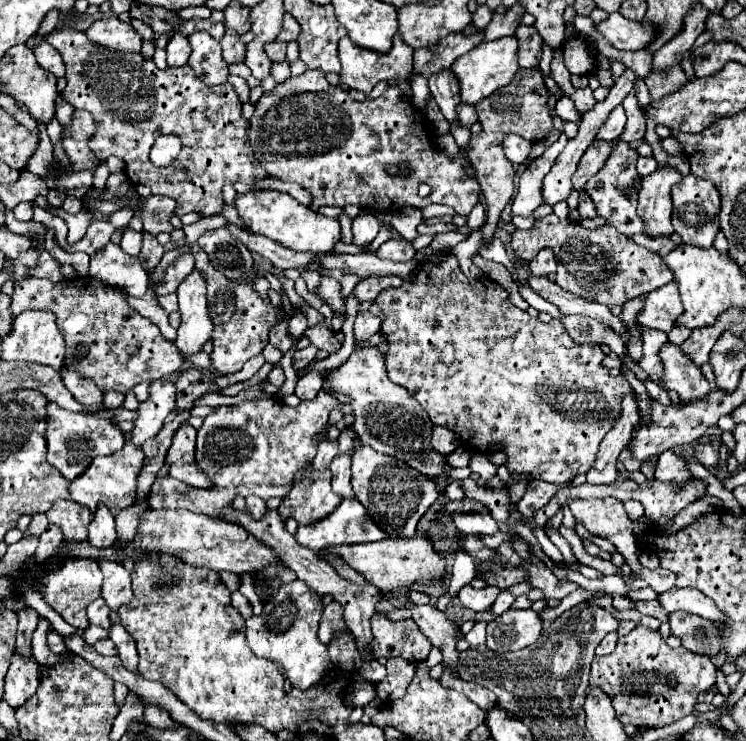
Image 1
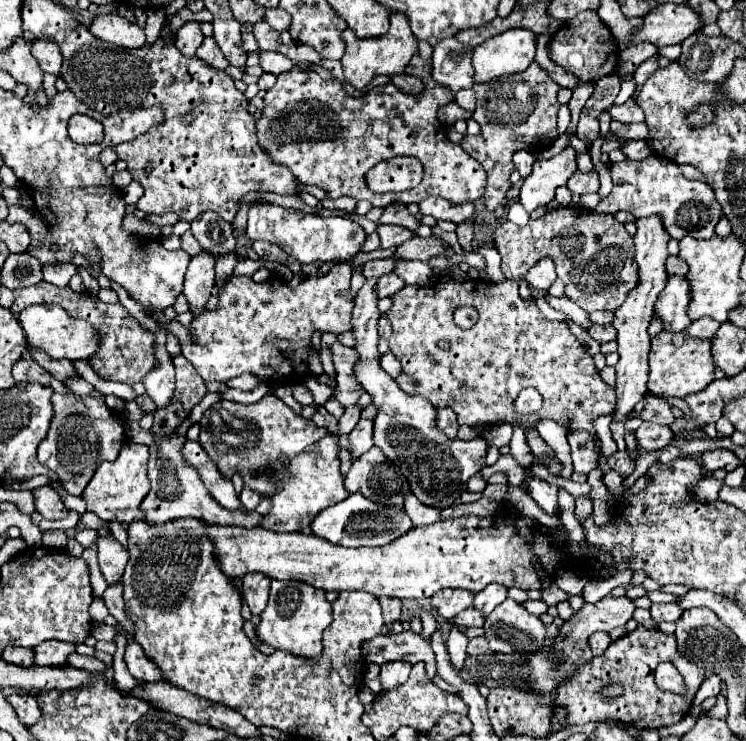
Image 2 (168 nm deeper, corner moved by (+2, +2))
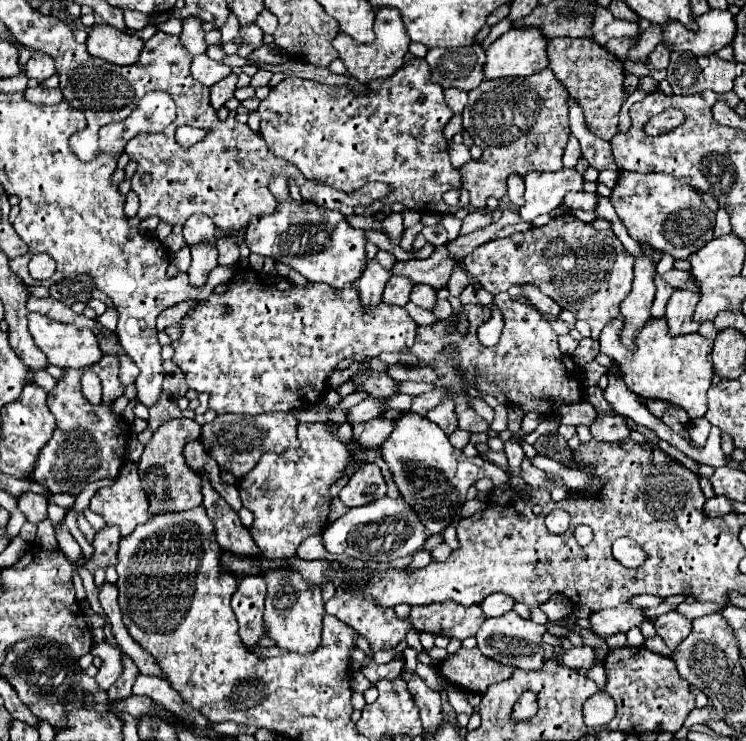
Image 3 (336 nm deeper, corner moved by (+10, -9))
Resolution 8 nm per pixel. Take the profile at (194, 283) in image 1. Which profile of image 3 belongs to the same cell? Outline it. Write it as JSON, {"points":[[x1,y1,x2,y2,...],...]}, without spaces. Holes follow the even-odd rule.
{"points":[[201,245,201,247,191,247,191,267,187,271,189,283,193,287,203,287,205,279,209,273,217,267,217,249,215,245]]}

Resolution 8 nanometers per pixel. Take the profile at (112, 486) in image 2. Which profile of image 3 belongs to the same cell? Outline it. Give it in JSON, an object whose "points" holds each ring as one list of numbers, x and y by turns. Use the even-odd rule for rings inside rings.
{"points":[[133,461,131,465,121,467,113,485,97,489,89,503,89,509,99,513,107,525,117,525,121,535,129,535,137,525,151,517,147,507,147,495]]}

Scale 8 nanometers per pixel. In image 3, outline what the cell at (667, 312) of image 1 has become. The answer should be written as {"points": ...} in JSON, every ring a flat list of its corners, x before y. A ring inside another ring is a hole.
{"points":[[673,291,665,305,665,321,669,325,671,335,685,335,695,333,699,323,693,323,693,311,699,301,699,293,693,291]]}

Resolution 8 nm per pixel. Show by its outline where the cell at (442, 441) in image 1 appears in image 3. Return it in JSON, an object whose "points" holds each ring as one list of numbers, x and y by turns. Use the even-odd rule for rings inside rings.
{"points":[[441,403,441,407,427,413,427,419,435,421,445,431,445,435,451,435,457,429,457,417,453,413,453,403]]}

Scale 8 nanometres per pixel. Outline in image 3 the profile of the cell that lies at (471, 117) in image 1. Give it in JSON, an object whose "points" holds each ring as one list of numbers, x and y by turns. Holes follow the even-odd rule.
{"points":[[445,89,445,103,449,105,449,109,455,115,461,115,463,107,467,103,467,93,465,91,457,91,457,89]]}

